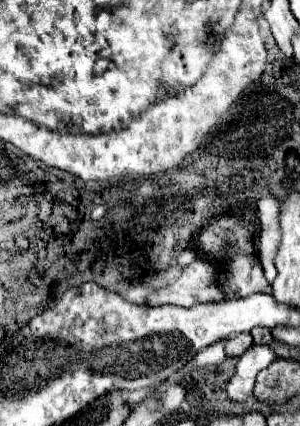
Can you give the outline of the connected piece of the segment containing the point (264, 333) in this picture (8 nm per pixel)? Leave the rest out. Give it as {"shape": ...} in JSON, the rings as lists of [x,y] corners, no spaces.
{"shape":[[[254,327],[251,330],[251,335],[255,344],[268,344],[267,342],[272,339],[271,330],[266,327]]]}

